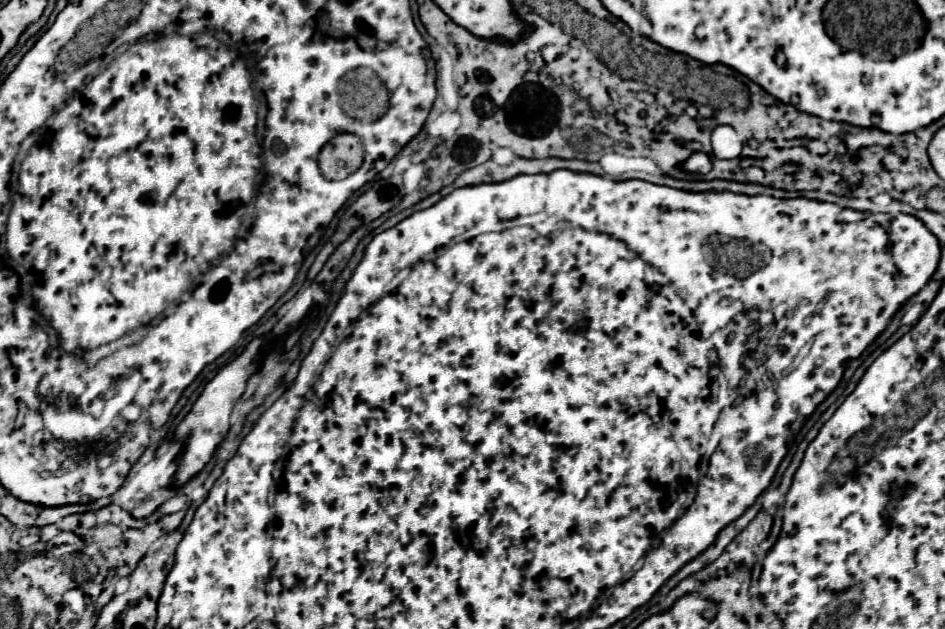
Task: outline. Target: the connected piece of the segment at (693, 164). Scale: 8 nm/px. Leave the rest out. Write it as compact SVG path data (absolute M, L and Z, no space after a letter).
M695 152L683 162L683 170L689 174L701 174L705 176L711 170L711 158L705 152Z

